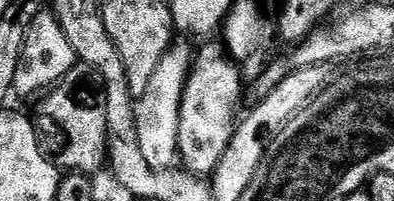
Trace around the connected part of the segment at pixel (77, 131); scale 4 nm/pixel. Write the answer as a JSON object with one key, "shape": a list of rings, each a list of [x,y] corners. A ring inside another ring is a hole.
{"shape":[[[77,62],[65,74],[63,80],[55,85],[40,102],[41,104],[36,108],[37,114],[42,119],[49,120],[54,127],[64,131],[56,140],[57,146],[60,147],[56,156],[54,155],[54,163],[57,168],[65,173],[96,174],[100,167],[105,167],[108,164],[108,127],[106,126],[104,79],[93,64]]]}

